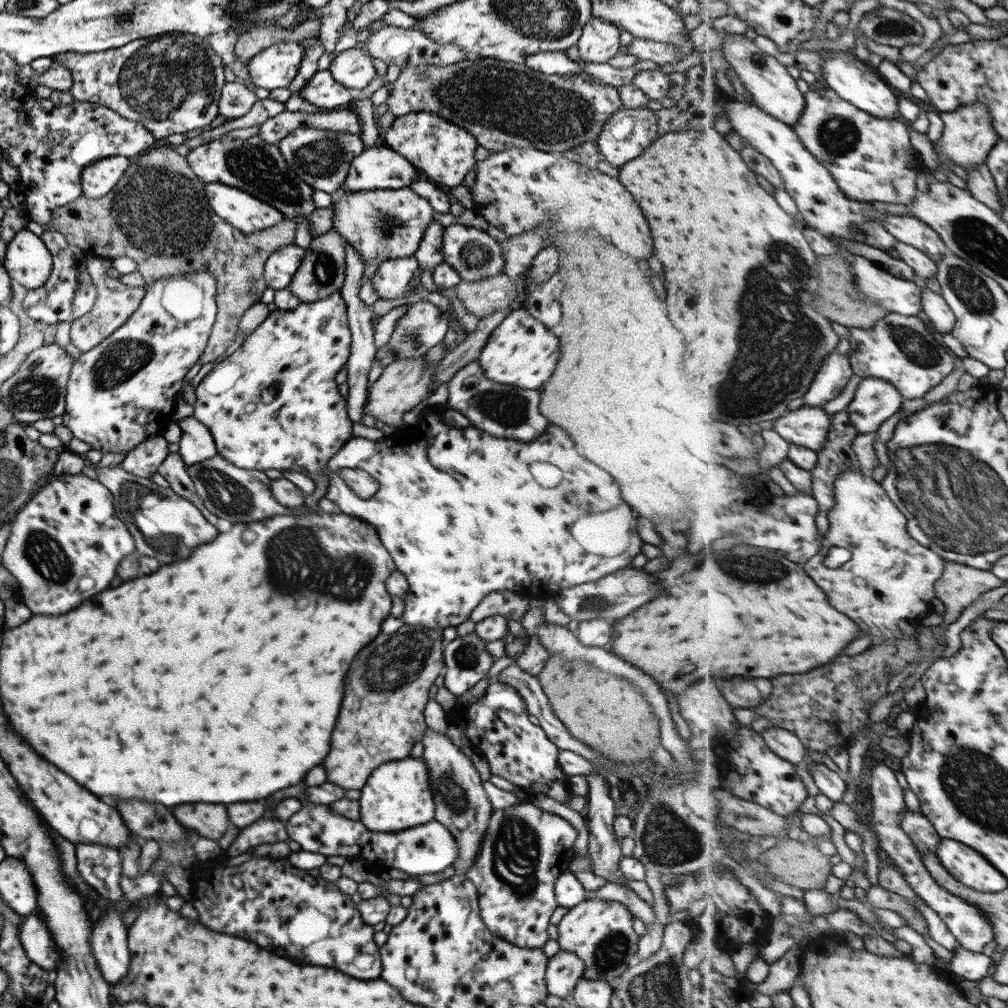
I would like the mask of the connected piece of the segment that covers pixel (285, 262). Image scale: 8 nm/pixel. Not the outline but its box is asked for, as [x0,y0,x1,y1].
[262,244,305,290]

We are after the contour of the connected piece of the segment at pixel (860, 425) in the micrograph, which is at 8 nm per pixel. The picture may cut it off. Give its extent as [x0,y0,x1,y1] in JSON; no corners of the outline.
[847,377,905,434]

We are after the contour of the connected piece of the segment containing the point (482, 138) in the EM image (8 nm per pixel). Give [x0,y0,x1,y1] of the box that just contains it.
[385,54,622,154]

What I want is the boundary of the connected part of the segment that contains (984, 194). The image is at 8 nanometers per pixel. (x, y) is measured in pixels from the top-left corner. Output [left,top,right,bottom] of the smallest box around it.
[965,164,1003,213]

